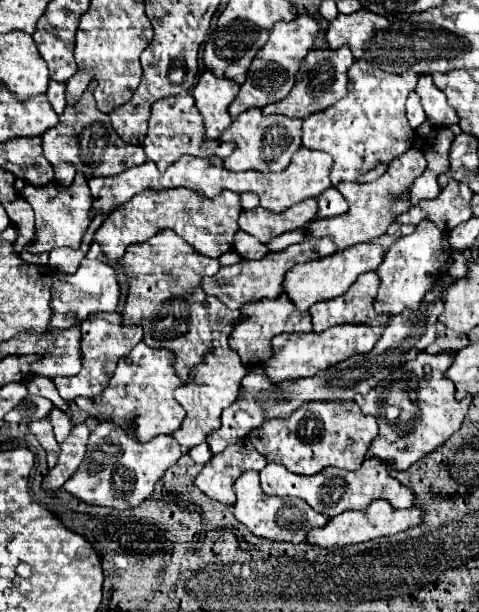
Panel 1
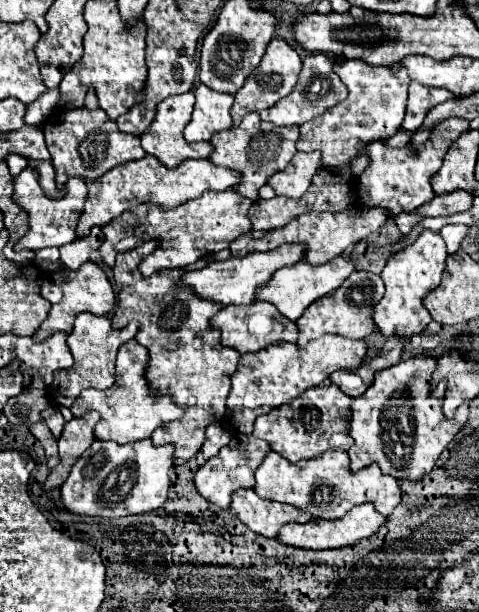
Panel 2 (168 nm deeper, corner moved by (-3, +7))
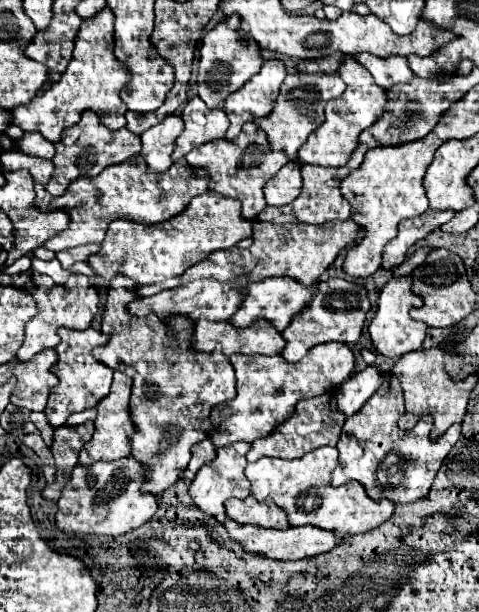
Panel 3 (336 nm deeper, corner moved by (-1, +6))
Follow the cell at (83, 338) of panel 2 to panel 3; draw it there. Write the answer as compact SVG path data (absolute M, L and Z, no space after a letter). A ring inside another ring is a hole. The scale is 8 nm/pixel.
M58 328L60 344L56 346L58 362L54 366L54 374L58 378L58 386L52 388L52 394L46 404L46 420L52 428L60 428L66 424L68 416L74 412L82 412L86 408L94 408L96 402L106 398L112 386L112 370L98 362L92 356L92 350L100 344L106 344L106 336L94 328L88 330L68 330L68 328Z

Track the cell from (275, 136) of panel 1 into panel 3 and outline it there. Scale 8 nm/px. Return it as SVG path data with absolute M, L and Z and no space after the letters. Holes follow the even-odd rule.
M244 124L242 132L236 140L214 140L208 144L202 144L194 148L190 154L186 154L188 166L202 168L208 172L210 184L208 188L214 192L220 192L226 198L236 198L242 202L242 218L256 220L260 210L266 206L264 200L264 184L288 162L284 152L274 152L264 136L264 132L256 126Z

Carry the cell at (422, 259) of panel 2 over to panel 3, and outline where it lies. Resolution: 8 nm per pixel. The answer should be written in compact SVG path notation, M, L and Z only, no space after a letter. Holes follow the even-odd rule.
M404 276L404 278L392 278L384 290L380 292L380 298L378 298L378 310L376 310L376 316L368 328L370 332L370 338L372 338L372 344L376 348L378 354L382 356L388 356L388 358L400 358L402 354L406 352L412 352L412 350L418 350L426 338L426 324L422 322L416 322L410 318L410 308L418 308L422 306L422 298L416 296L412 290L410 290L410 282L412 278L410 276Z

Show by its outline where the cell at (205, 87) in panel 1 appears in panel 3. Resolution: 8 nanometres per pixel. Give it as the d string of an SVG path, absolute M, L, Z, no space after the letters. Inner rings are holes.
M198 96L188 100L188 104L184 106L182 120L184 120L184 132L176 140L174 160L184 158L190 150L194 150L194 146L224 138L230 126L228 116L222 114L220 108L208 110Z

